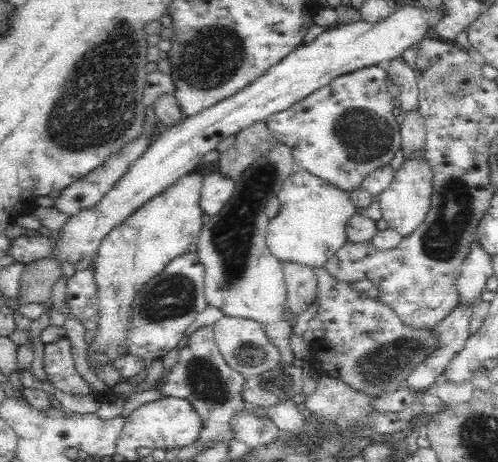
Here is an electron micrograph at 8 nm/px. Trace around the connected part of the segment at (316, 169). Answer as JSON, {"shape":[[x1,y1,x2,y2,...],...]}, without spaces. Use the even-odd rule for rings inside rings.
{"shape":[[385,65,336,76,289,108,262,120,278,143,287,146,298,168,343,192,362,186,365,177,390,164,400,152,400,118,393,115]]}

